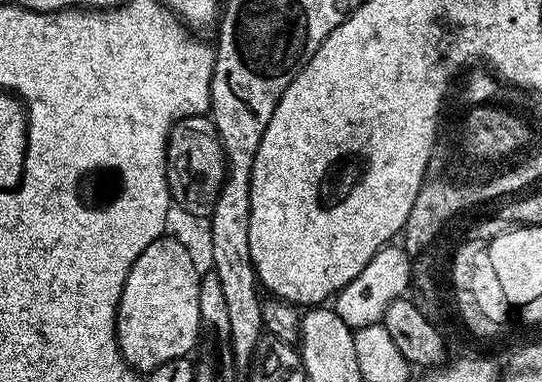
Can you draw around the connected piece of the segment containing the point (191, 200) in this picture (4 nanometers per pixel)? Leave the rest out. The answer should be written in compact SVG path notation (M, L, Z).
M211 115L187 116L172 127L168 135L168 195L177 209L192 216L211 217L227 172L224 147Z

